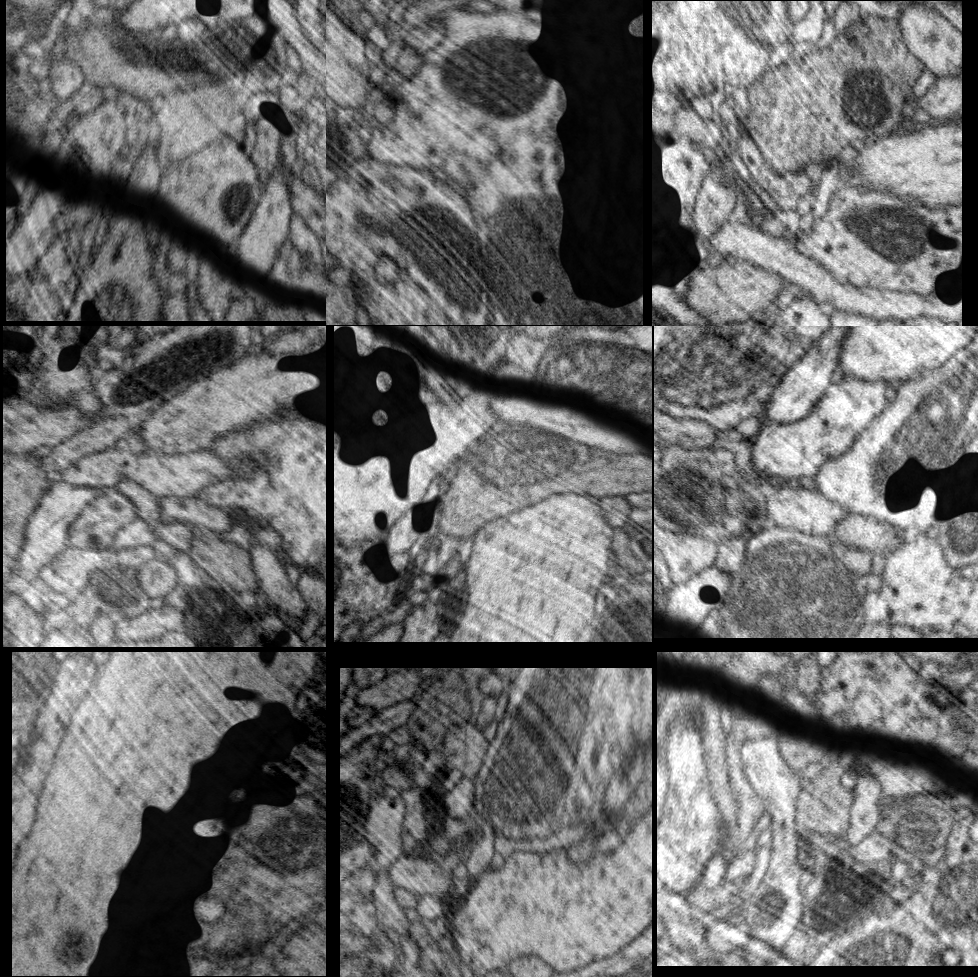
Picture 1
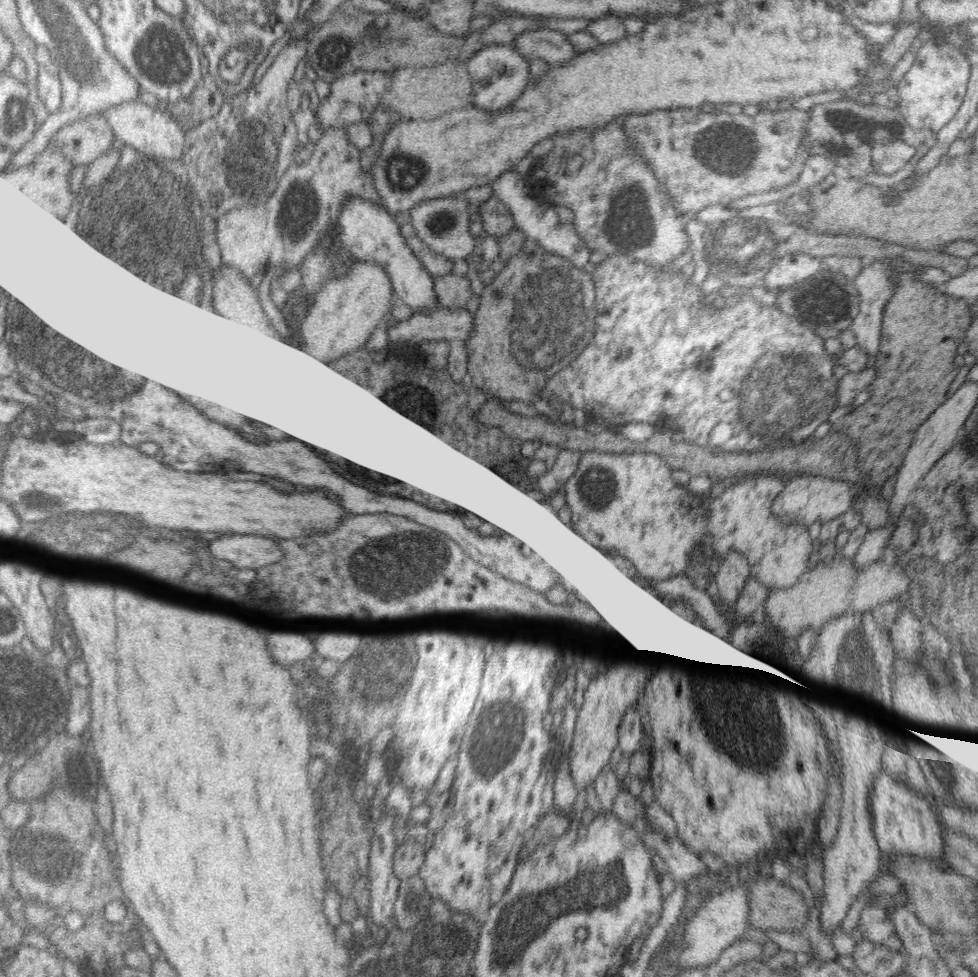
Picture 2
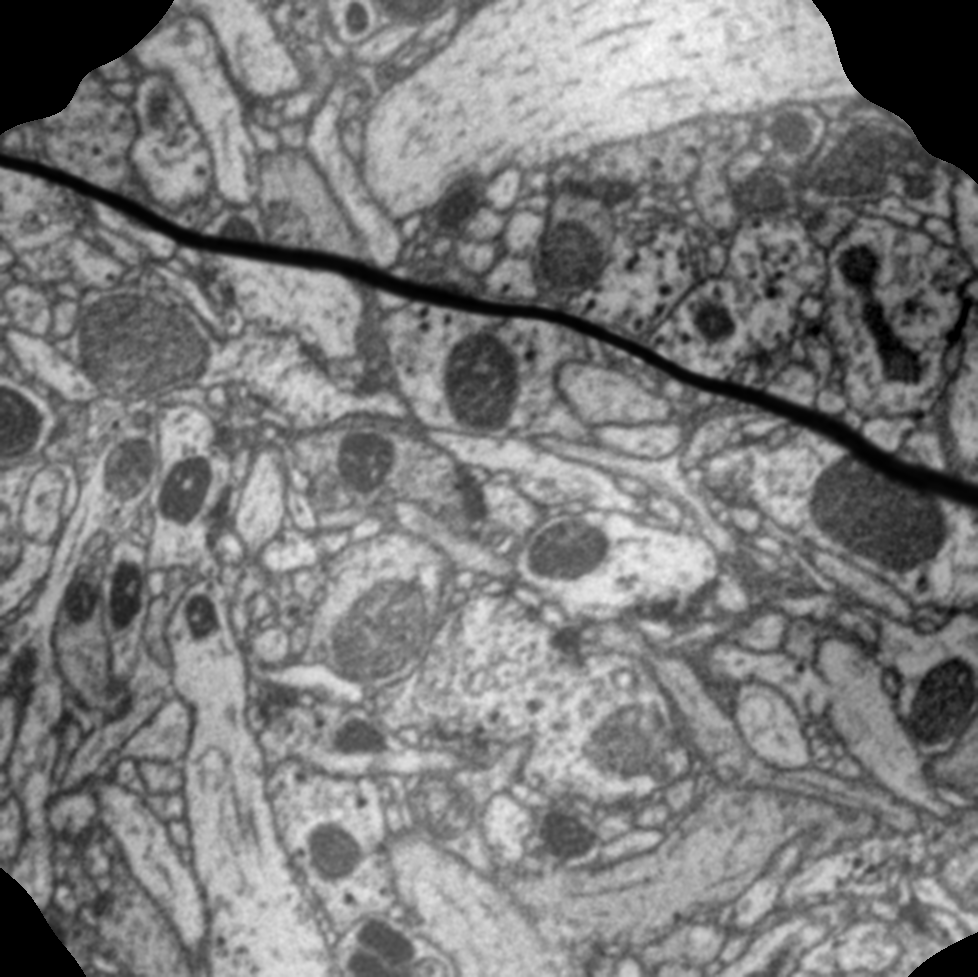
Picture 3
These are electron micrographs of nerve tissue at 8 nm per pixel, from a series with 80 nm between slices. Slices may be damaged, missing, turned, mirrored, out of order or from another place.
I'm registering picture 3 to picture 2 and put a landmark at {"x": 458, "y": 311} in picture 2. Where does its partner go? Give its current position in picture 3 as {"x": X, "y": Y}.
{"x": 318, "y": 570}

